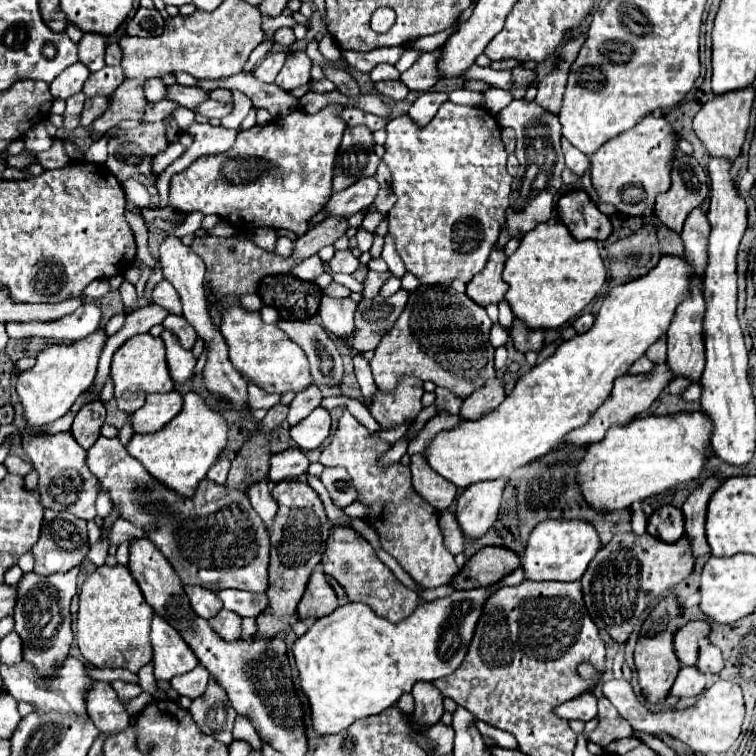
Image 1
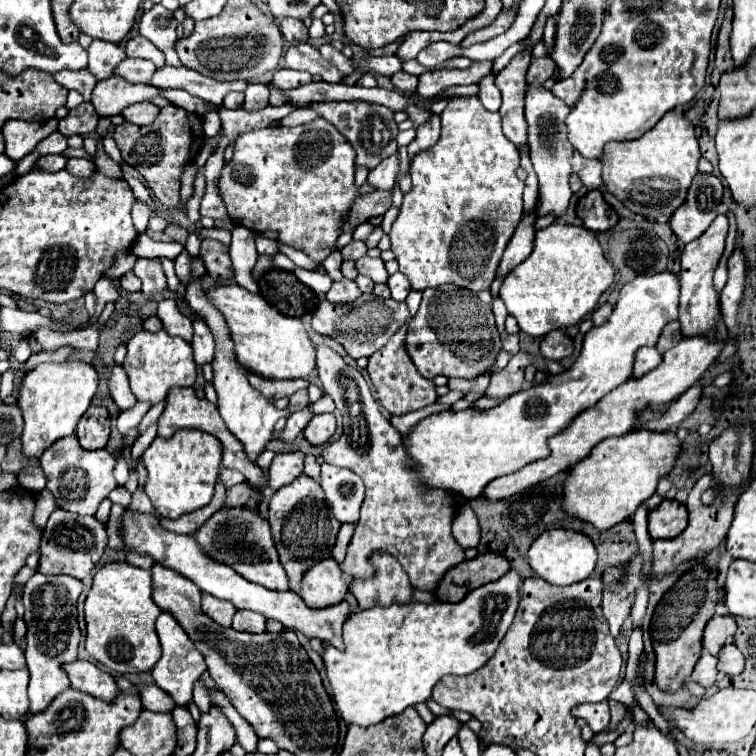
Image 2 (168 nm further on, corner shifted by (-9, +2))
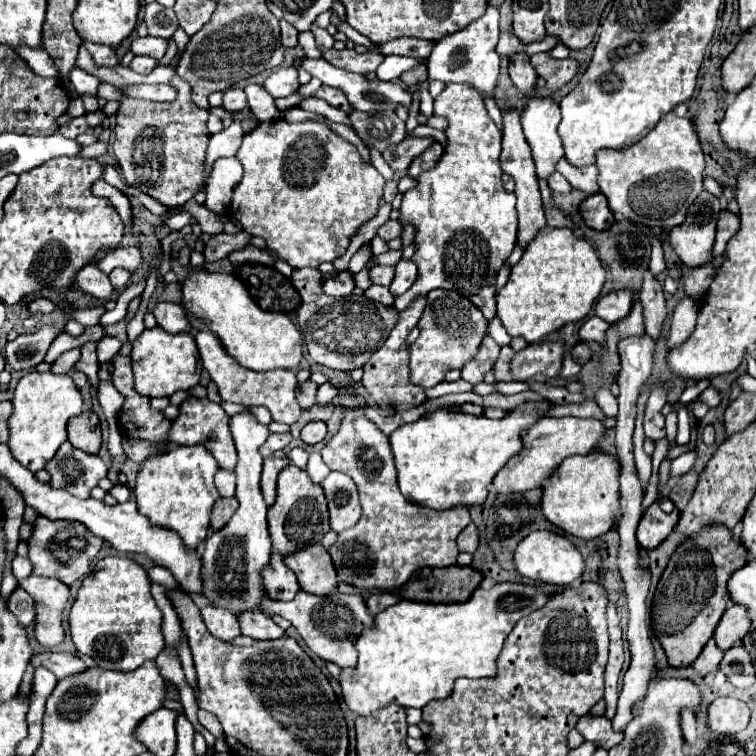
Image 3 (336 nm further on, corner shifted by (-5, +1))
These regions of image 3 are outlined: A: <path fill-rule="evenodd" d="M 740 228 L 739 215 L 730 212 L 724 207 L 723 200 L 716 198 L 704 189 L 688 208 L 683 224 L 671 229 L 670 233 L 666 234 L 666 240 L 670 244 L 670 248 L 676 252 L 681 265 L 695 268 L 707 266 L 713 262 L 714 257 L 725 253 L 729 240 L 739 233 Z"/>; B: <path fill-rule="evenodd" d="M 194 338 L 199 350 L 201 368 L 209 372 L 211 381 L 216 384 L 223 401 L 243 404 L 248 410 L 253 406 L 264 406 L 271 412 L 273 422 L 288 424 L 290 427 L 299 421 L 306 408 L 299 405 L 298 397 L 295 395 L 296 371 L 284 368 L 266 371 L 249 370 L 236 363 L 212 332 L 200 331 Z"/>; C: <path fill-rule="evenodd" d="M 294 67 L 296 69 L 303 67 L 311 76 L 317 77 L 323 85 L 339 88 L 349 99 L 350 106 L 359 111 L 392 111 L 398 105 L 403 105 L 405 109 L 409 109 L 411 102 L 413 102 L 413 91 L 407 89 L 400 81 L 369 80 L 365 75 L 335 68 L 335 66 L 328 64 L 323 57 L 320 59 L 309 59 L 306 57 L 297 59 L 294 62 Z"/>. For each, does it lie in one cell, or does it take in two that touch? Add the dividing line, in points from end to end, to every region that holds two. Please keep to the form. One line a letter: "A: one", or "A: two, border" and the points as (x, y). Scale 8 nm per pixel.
A: two, border (724, 207), (718, 214), (716, 221), (714, 242), (711, 249), (713, 257)
B: one
C: one

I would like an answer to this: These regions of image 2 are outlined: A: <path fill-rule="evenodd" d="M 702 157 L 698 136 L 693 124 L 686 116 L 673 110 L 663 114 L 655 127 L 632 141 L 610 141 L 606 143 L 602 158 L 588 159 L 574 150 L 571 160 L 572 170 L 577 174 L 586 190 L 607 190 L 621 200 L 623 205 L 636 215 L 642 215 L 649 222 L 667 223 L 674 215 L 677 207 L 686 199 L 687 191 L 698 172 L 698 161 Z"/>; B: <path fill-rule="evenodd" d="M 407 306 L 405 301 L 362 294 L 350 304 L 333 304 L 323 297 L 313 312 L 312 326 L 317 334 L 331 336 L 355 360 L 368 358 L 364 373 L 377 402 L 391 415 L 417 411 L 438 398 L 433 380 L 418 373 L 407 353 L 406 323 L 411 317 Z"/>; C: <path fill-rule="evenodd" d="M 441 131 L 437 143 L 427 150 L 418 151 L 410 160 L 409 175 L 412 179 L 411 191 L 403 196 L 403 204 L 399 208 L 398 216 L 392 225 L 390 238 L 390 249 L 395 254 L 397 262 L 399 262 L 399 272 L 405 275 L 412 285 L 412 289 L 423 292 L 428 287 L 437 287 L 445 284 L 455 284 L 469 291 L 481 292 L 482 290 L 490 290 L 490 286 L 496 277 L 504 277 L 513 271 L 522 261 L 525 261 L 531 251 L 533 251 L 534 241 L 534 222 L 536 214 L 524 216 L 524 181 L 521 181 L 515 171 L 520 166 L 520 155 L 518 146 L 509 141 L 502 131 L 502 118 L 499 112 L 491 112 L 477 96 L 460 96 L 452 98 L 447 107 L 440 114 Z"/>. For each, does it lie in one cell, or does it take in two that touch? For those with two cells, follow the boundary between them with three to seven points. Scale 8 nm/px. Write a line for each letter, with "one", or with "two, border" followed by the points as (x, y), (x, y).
A: two, border (602, 158), (601, 185), (603, 188)
B: two, border (405, 324), (380, 348), (367, 357)
C: two, border (523, 215), (504, 246), (501, 258), (495, 269), (496, 276)

